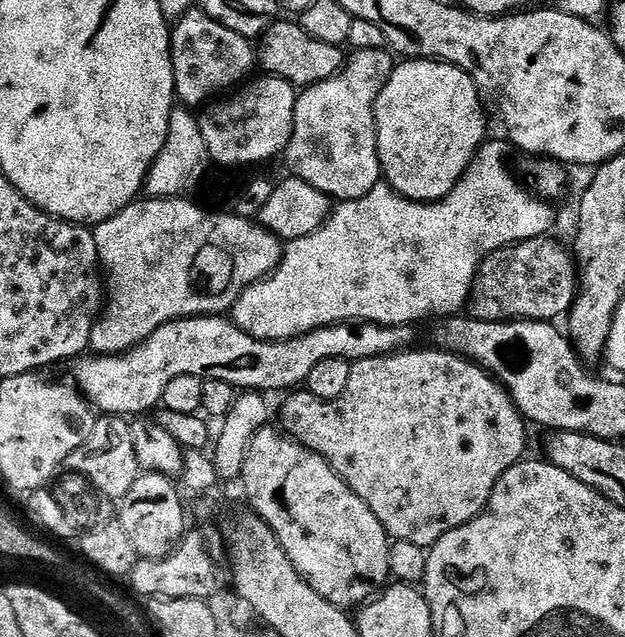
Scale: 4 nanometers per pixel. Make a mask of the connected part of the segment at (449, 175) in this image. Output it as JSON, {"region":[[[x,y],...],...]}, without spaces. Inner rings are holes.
{"region":[[[435,59],[401,60],[399,64],[393,68],[390,79],[382,87],[382,91],[376,100],[376,107],[374,110],[376,150],[378,151],[380,171],[383,180],[392,190],[411,201],[441,201],[443,197],[450,195],[452,188],[460,182],[461,175],[468,170],[468,165],[476,158],[477,151],[486,140],[486,134],[484,134],[484,113],[486,114],[486,109],[481,102],[480,93],[476,90],[476,84],[472,82],[472,76],[470,76],[465,69],[459,69],[453,65],[447,65],[444,61]]]}

